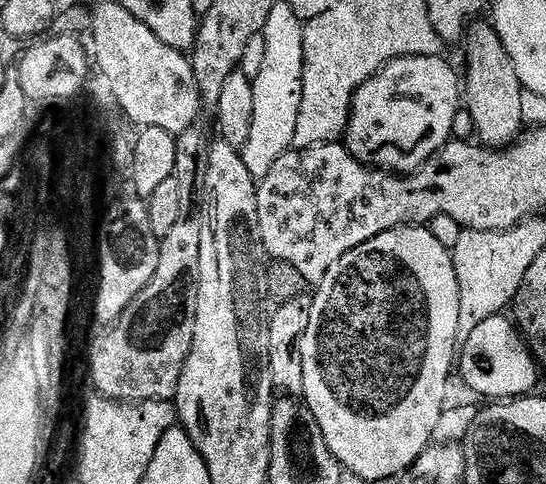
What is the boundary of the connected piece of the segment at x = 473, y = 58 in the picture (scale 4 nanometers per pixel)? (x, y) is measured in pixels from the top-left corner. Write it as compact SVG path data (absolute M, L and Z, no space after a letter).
M474 21L463 39L463 106L464 109L465 106L469 109L469 118L473 121L474 132L477 133L476 141L485 148L505 148L522 133L521 117L525 114L521 107L523 87L517 78L513 61L509 59L499 40L497 29L488 21L481 21Z

